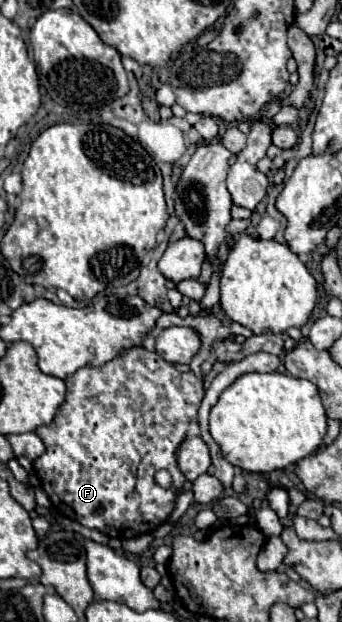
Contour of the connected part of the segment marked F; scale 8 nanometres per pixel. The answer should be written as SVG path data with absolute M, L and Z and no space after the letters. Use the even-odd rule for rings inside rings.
M141 346L137 348L129 348L127 352L123 352L121 356L117 356L115 360L99 366L99 368L81 368L77 370L73 376L65 378L65 384L67 384L67 398L65 398L65 404L59 408L57 416L53 418L51 424L47 426L39 426L35 432L43 438L45 446L47 446L47 452L43 456L39 456L35 462L33 462L33 468L41 480L41 486L43 490L47 492L49 500L53 502L53 506L69 520L77 520L81 526L87 526L87 528L95 528L107 536L113 536L113 538L133 538L133 536L139 536L139 534L149 534L153 532L155 528L159 528L163 522L167 522L167 518L171 516L173 508L175 508L175 502L177 502L177 494L181 490L181 484L185 482L185 476L183 472L179 470L179 464L177 464L177 450L181 446L181 442L187 438L187 430L189 430L189 424L191 422L197 422L197 410L201 406L201 400L203 400L203 382L193 374L193 372L179 372L175 370L175 366L167 360L163 360L157 352L149 352ZM165 468L169 474L171 474L171 486L169 488L163 488L155 482L155 472Z

